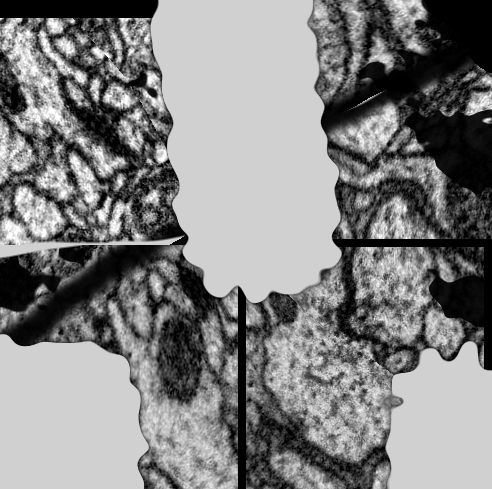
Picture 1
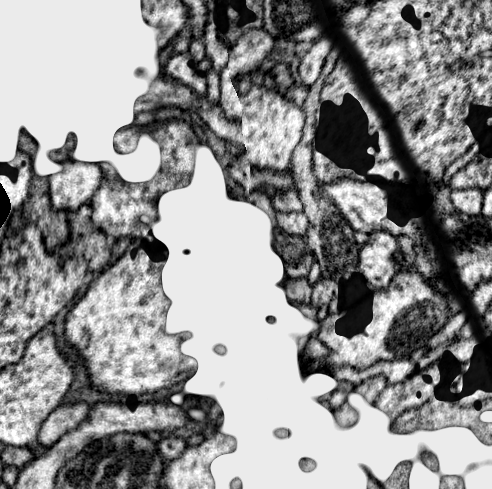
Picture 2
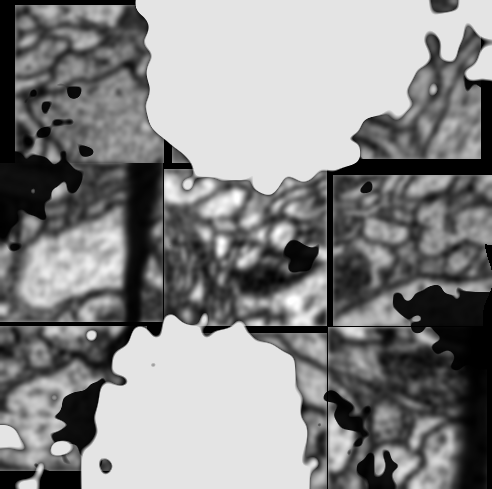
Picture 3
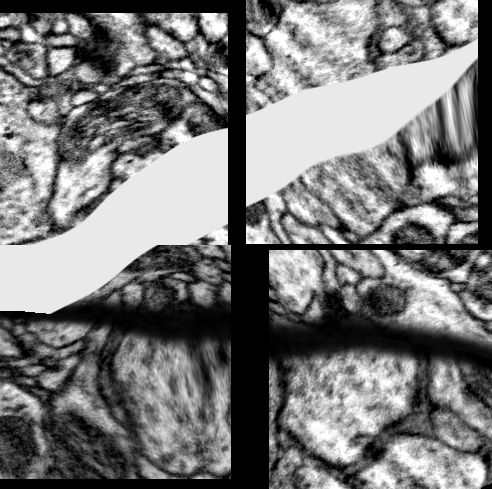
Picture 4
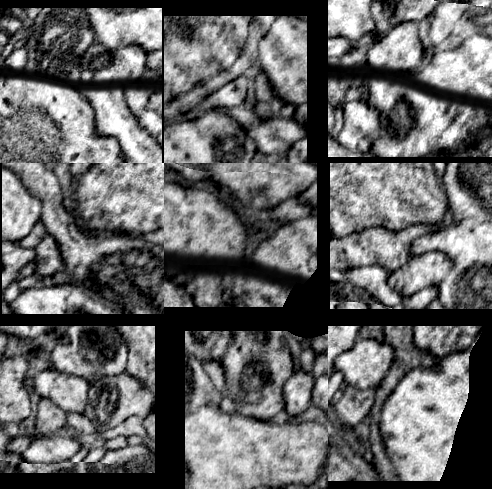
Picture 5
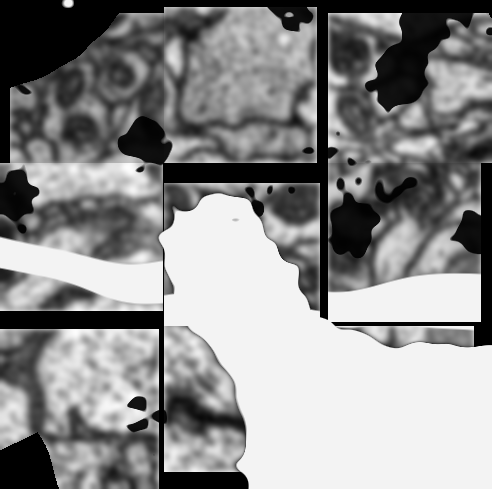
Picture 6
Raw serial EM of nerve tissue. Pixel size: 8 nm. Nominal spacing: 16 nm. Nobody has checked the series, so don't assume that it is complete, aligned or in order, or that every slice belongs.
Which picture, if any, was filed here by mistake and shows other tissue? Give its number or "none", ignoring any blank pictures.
none

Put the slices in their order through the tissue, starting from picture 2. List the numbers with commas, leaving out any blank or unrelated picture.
2, 4, 1, 3, 6, 5

